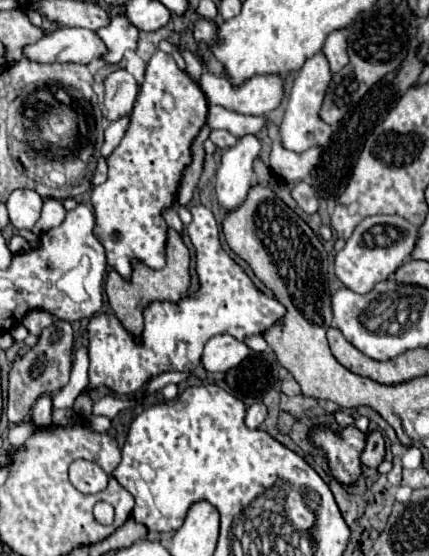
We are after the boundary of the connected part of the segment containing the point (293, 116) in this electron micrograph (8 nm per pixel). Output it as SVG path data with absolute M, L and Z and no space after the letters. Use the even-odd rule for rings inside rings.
M319 52L313 58L309 58L309 62L305 62L305 66L297 72L295 84L289 92L289 102L283 114L283 122L279 124L279 134L281 134L281 146L285 150L293 150L293 152L303 152L307 148L313 146L327 146L327 142L331 140L331 126L325 124L319 118L319 110L323 104L323 96L325 90L331 82L331 74L329 74L329 64L325 62L325 56Z

